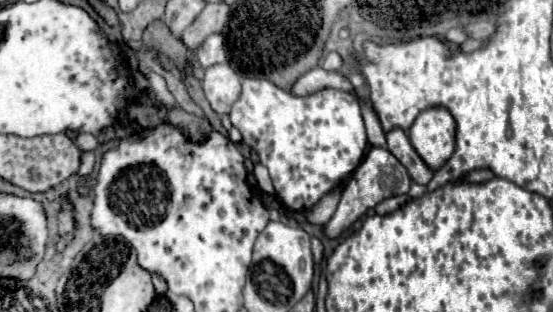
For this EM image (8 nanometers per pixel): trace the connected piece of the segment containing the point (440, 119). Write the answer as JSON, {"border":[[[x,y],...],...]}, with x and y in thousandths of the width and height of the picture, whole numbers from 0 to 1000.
{"border":[[[785,340],[763,353],[738,417],[741,455],[763,513],[792,545],[821,487],[825,468],[825,391],[810,346]]]}

